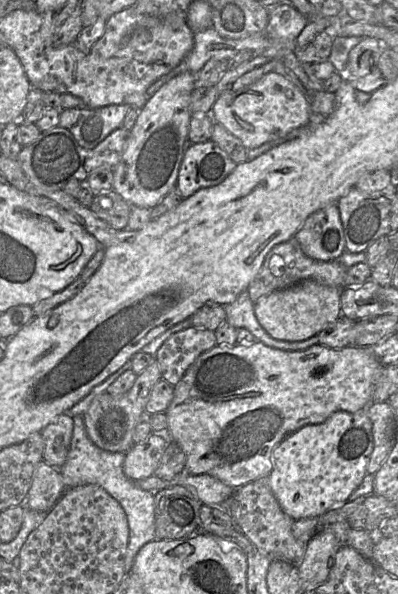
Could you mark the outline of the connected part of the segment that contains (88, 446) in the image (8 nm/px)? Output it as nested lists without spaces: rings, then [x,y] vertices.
[[[83,416],[72,417],[73,434],[64,464],[58,468],[67,489],[84,485],[98,485],[109,493],[124,509],[129,526],[129,541],[125,556],[125,576],[131,572],[140,549],[156,539],[155,495],[137,486],[123,471],[125,454],[108,452],[97,447],[88,437]]]

